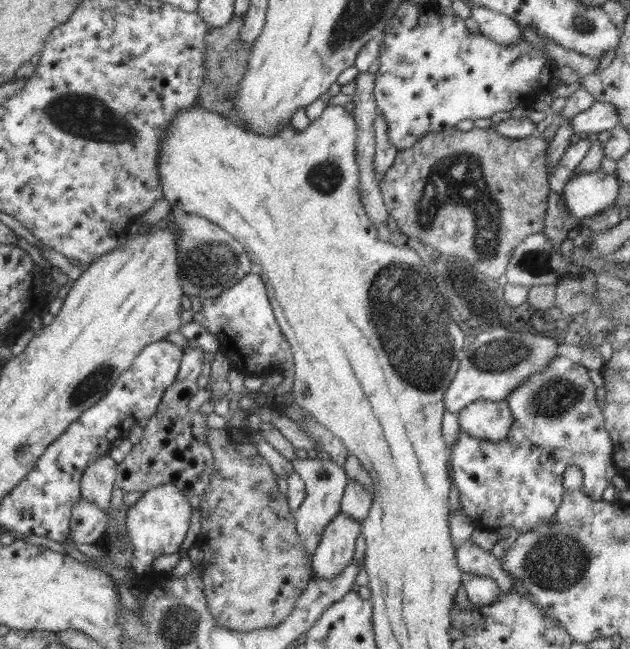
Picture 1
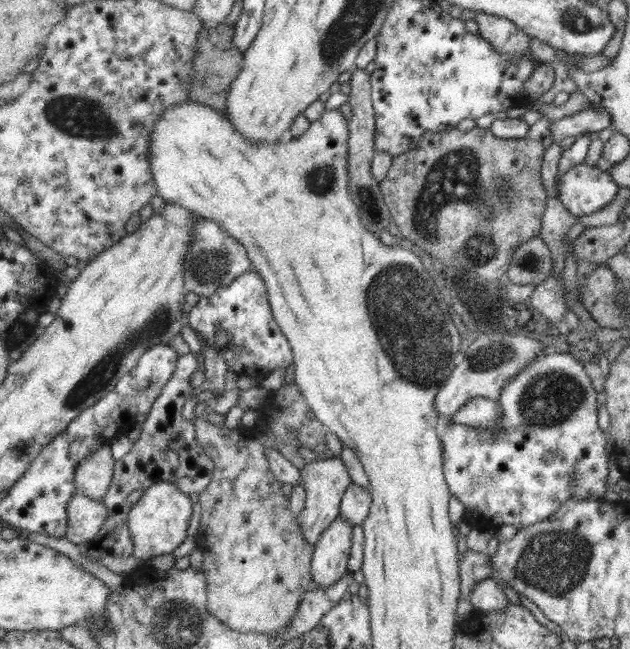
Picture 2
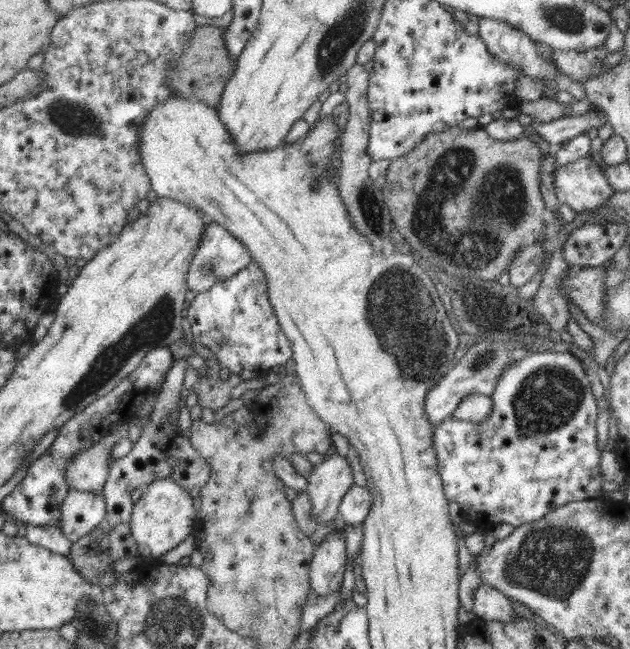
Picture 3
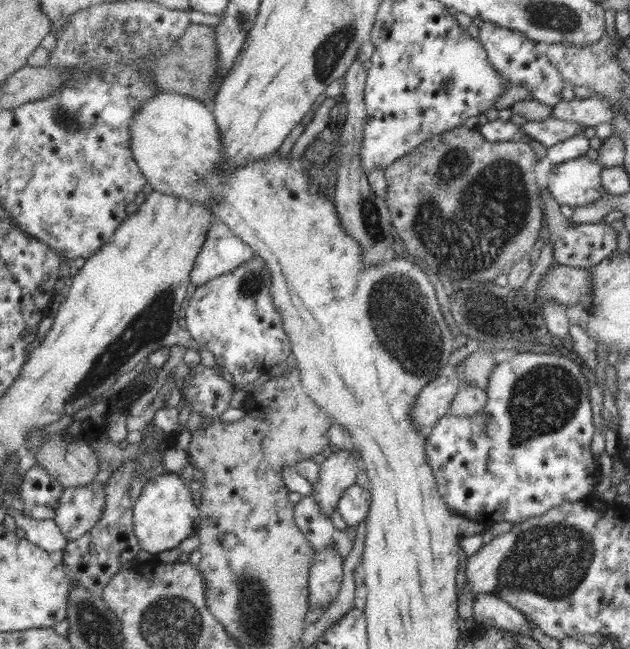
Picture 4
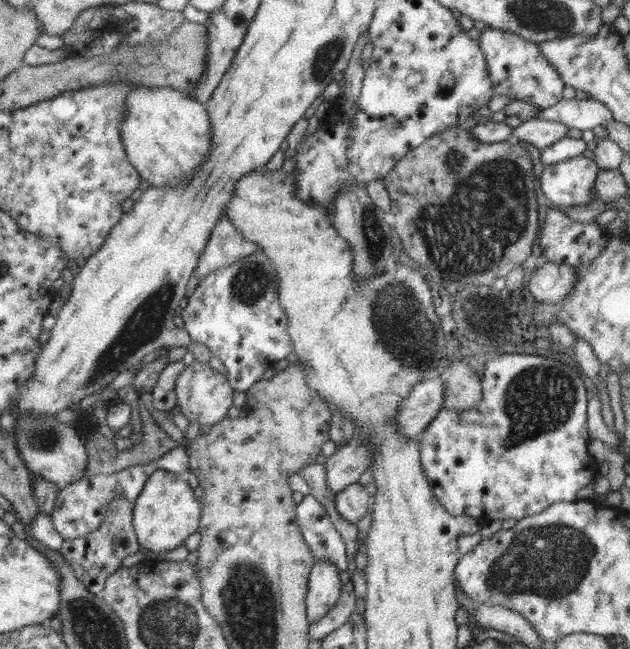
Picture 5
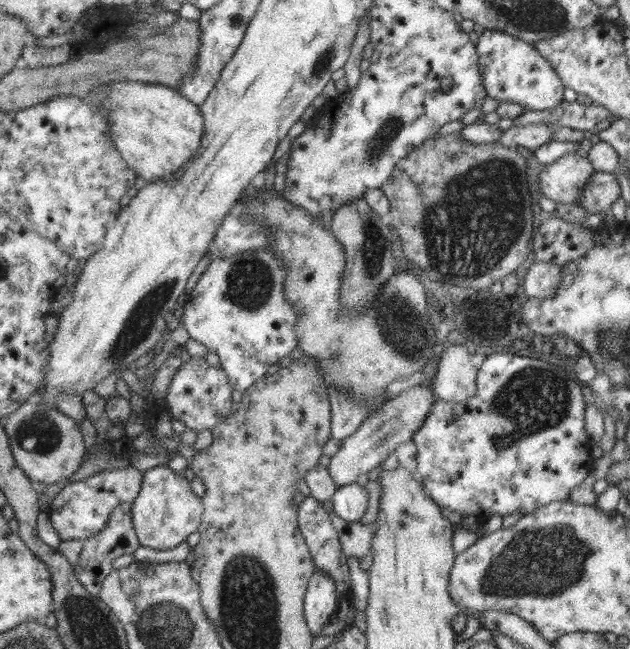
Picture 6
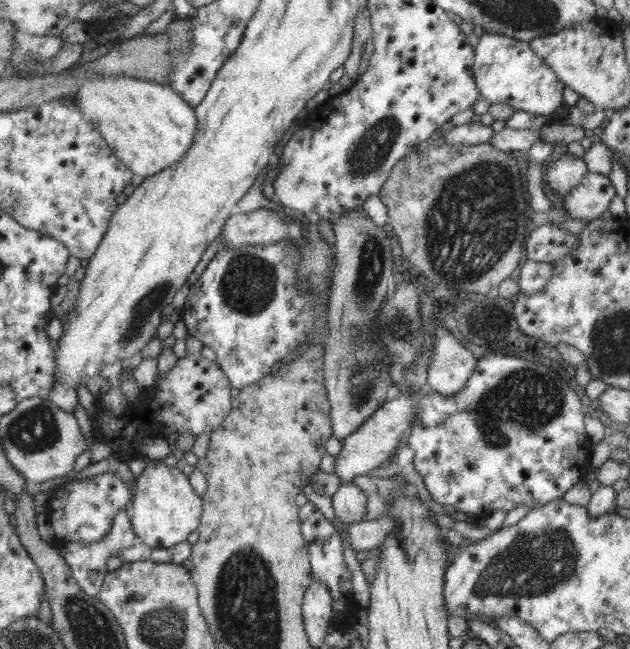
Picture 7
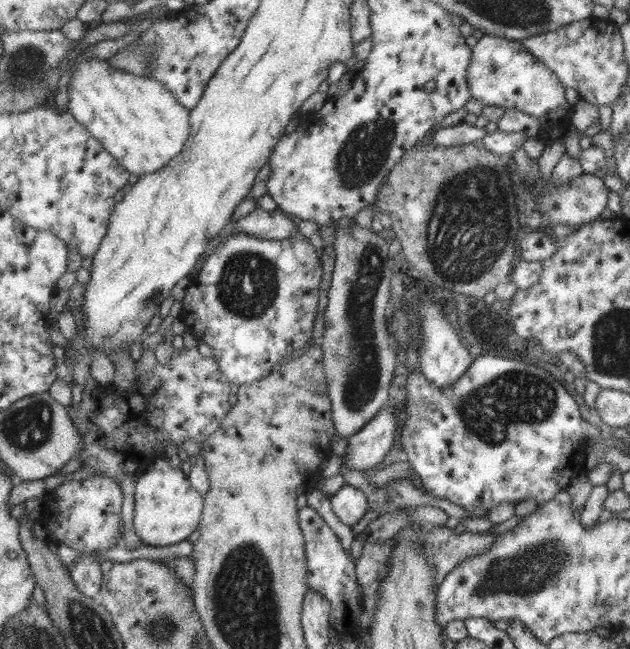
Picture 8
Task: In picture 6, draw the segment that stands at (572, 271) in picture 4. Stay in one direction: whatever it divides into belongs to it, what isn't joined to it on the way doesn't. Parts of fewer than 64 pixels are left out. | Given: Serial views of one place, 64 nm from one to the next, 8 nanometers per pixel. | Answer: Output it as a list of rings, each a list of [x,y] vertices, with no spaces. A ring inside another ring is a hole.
[[[546,261],[533,262],[522,282],[525,295],[544,300],[556,294],[556,288],[560,286],[560,276],[562,276],[562,266]]]

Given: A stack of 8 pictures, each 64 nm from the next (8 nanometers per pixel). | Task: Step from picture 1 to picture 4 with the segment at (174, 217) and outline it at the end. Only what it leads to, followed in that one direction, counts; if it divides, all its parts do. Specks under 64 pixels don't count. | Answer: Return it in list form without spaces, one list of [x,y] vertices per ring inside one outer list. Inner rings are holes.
[[[212,221],[202,250],[190,271],[190,282],[200,288],[208,280],[232,272],[242,262],[248,262],[253,255],[252,248],[240,240],[226,224]]]

